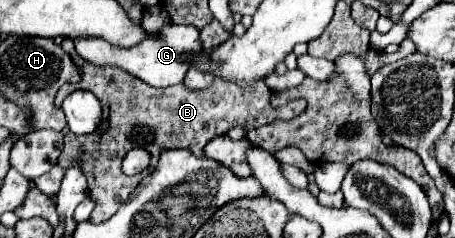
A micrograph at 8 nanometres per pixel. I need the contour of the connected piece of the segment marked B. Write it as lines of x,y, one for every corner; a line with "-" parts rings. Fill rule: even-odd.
63,40
61,46
65,48
65,52
73,56
73,62
81,68
83,80
81,84
61,86
61,92
57,92
55,96
57,108
61,108
61,102
65,100
65,96
75,90
93,92
103,106
101,126
93,134
87,134
87,136
67,134
65,148
59,160
59,164
65,168
77,164
83,176
87,178
89,198
95,200
91,222
109,220
117,212
117,208
127,200
127,196
137,186
137,182
145,178
143,174
125,176
121,172
121,160
131,150
131,146
145,148
151,154
151,168
155,168
159,154
165,148
189,148
195,156
201,156
209,140
213,140
219,134
229,132
235,126
253,130
273,120
295,118
307,108
305,100
293,100
289,104
273,108
269,104
271,90
261,80
255,80
249,86
237,86
233,82
225,82
223,78
215,78
211,86
207,86
205,90
191,90
183,84
175,84
169,88
153,88
121,68
95,66
95,64
89,64
87,60
81,60
71,40

